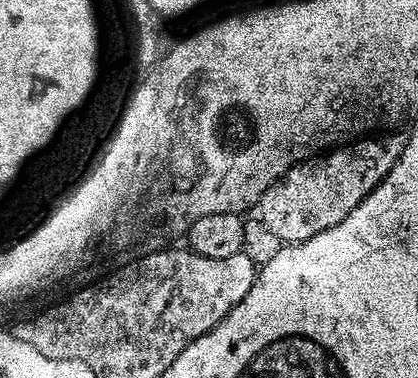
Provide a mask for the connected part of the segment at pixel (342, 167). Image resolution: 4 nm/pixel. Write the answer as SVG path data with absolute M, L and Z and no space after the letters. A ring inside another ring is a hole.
M377 137L355 140L345 147L315 156L313 159L299 161L292 166L258 202L256 209L257 212L262 212L262 224L283 243L290 244L291 241L296 245L294 247L345 226L355 216L353 213L361 207L362 200L390 172L395 172L402 159L402 137Z

